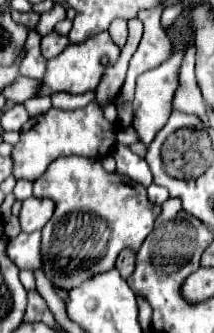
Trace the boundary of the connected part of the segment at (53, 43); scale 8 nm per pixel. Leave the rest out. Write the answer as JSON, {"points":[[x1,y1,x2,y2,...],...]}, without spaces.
{"points":[[49,33,49,35,45,35,43,41,41,41,41,55,43,55,45,59,53,59,53,57,57,57,67,45,69,45,69,39,67,39,67,37,61,37,61,35,57,35,57,33]]}

